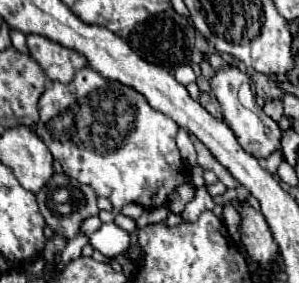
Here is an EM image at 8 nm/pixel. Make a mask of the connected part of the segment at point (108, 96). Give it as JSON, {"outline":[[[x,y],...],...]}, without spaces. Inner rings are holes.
{"outline":[[[83,67],[69,85],[53,81],[39,99],[37,135],[45,141],[55,161],[61,163],[63,171],[69,177],[89,185],[97,197],[107,197],[117,209],[125,207],[127,203],[137,203],[145,209],[161,207],[165,205],[167,195],[189,181],[189,173],[175,145],[177,129],[177,123],[171,117],[149,107],[141,93],[127,85],[101,77],[91,67]]]}

